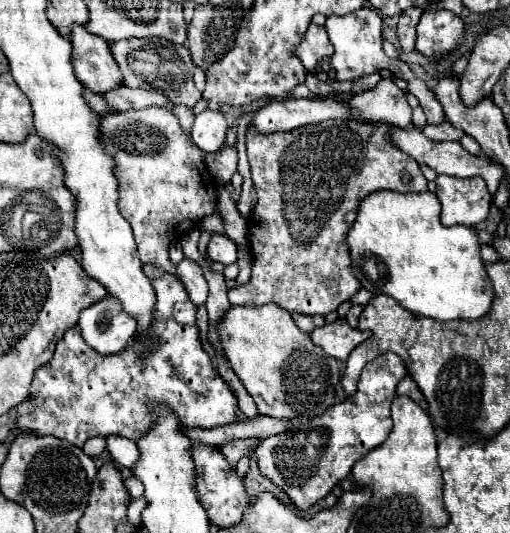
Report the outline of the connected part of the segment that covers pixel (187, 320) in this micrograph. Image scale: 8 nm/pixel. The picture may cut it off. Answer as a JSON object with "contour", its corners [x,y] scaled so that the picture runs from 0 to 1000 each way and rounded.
{"contour":[[[280,495],[284,518],[296,525],[304,552],[308,552],[308,574],[304,574],[304,600],[292,619],[292,645],[288,653],[288,675],[284,683],[273,679],[276,657],[273,645],[269,653],[249,653],[225,668],[198,668],[186,657],[178,657],[167,638],[155,627],[155,615],[131,619],[131,627],[112,642],[108,664],[96,683],[80,687],[69,698],[69,709],[61,717],[61,739],[49,747],[33,769],[37,769],[37,788],[33,799],[41,807],[76,814],[76,818],[112,818],[143,837],[163,837],[167,826],[182,818],[214,818],[214,814],[233,814],[253,826],[269,826],[280,818],[280,811],[292,807],[296,799],[296,780],[284,762],[284,754],[327,754],[367,803],[425,803],[425,799],[445,799],[465,792],[465,747],[453,735],[453,728],[437,717],[437,709],[425,702],[410,664],[402,660],[394,638],[390,638],[390,619],[386,619],[386,600],[382,585],[386,574],[371,563],[359,529],[324,510],[316,499],[304,495]]]}

